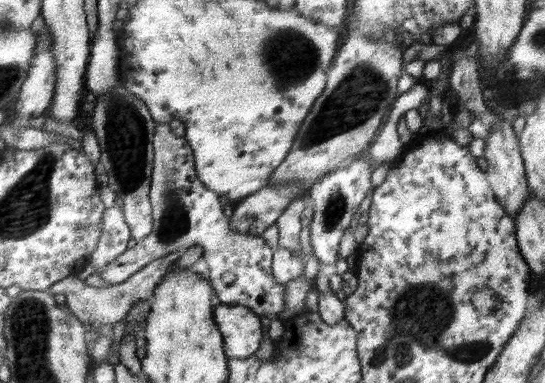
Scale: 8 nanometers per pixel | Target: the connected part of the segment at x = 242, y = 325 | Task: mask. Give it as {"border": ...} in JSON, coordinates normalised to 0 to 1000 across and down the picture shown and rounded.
{"border":[[[396,796],[396,849],[413,888],[418,930],[455,935],[462,930],[481,893],[477,830],[461,804],[448,796]]]}

